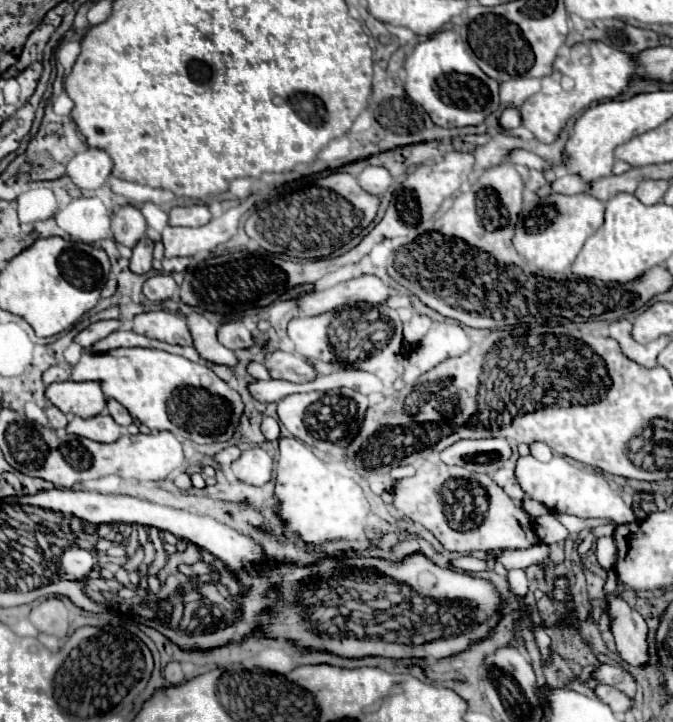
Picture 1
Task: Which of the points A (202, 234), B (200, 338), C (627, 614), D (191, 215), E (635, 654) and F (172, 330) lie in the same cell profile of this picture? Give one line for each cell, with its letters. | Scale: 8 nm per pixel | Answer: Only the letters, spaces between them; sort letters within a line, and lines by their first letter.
A
B
C E
D
F

